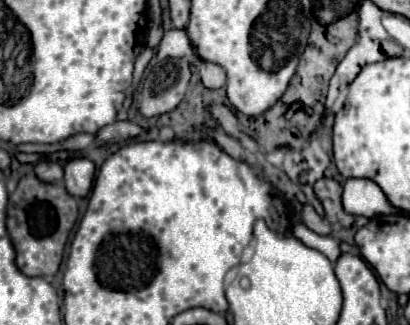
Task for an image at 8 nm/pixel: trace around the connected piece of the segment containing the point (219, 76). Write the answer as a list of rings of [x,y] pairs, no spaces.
[[[202,62],[200,68],[200,78],[202,78],[202,84],[206,88],[222,88],[226,84],[226,70],[218,64],[212,64],[212,62]]]

